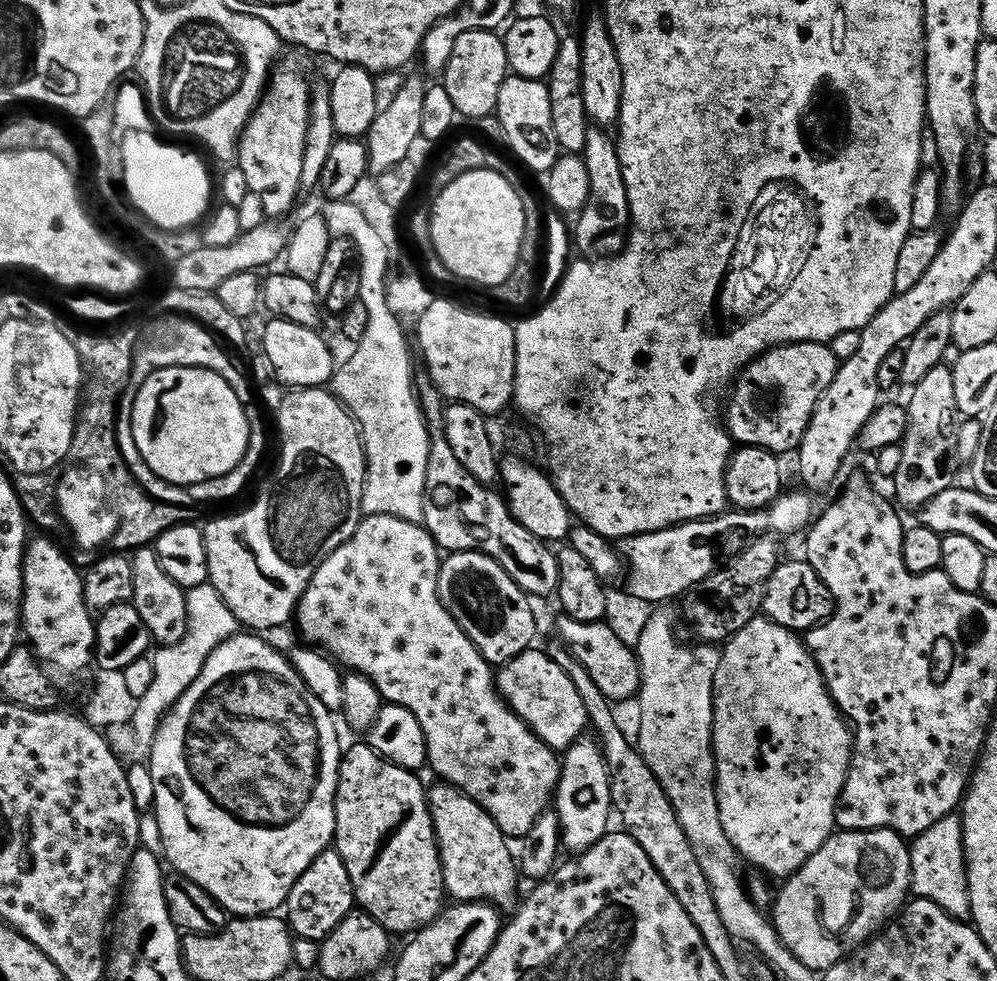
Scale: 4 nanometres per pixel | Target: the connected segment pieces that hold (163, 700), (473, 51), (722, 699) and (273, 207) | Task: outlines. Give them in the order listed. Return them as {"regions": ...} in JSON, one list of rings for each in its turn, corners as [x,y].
{"regions":[[[[210,582],[189,589],[187,600],[188,630],[186,638],[172,648],[159,649],[154,656],[155,680],[149,694],[137,701],[132,724],[135,729],[157,731],[165,716],[192,687],[204,668],[209,654],[239,633],[240,623]]],[[[473,30],[456,41],[456,51],[446,71],[446,87],[461,117],[480,120],[496,111],[498,94],[510,75],[508,55],[503,39],[495,31]]],[[[757,618],[731,637],[726,647],[716,690],[712,740],[721,821],[745,861],[748,859],[774,876],[788,878],[837,831],[838,809],[854,763],[854,732],[833,700],[816,657],[790,629]]],[[[300,72],[276,74],[271,77],[270,87],[263,93],[258,111],[253,113],[238,144],[238,164],[246,174],[248,191],[262,198],[264,214],[268,218],[282,218],[278,216],[286,215],[300,192],[300,183],[304,180],[304,163],[308,160],[308,127],[312,124],[312,88],[307,78]]]]}

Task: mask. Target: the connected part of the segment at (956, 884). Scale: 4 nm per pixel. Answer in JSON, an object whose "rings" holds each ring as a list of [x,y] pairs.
{"rings":[[[950,815],[921,836],[915,837],[910,849],[912,888],[915,895],[932,900],[951,916],[971,917],[972,901],[968,899],[968,853],[964,851],[963,823],[955,815]]]}

